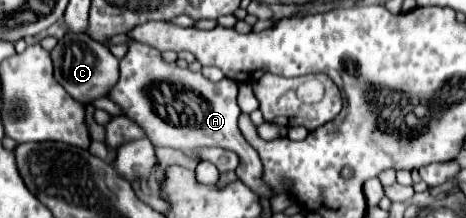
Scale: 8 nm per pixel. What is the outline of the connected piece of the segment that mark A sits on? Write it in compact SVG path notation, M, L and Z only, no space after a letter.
M127 39L127 45L129 51L121 59L119 85L109 93L109 99L121 105L125 115L137 121L159 147L173 147L187 155L193 155L193 149L197 147L221 147L235 151L241 159L237 177L259 197L275 197L275 191L263 181L263 165L257 151L245 141L237 127L237 117L241 115L237 105L237 83L231 79L211 83L201 73L181 69L175 63L165 63L161 53L149 45L133 39Z

